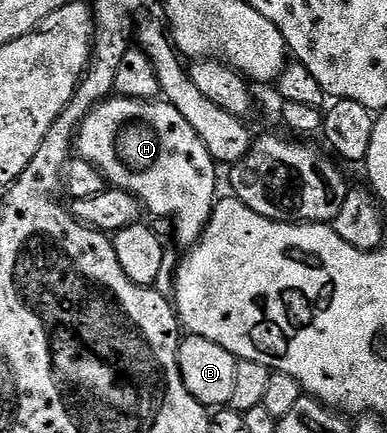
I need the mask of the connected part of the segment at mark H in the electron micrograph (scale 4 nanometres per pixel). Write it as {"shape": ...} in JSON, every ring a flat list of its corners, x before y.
{"shape":[[109,97,103,103,99,103,82,121,80,132,76,135,74,151,79,158,90,161,90,165,97,167,111,186,121,187,123,191,130,193,134,198,140,200,141,204,146,208,147,214,149,211,152,215,172,215,173,221,176,222,176,235,185,243,185,248,191,249,200,240,200,235,210,221,212,209,216,206,218,198,218,192,216,192,216,170,218,170,218,164,215,159,210,157,206,145,202,145,202,137,198,137,198,133,194,133,194,129,190,129,190,125,182,117,182,113,178,113,178,109,174,109,169,103,163,101]]}

